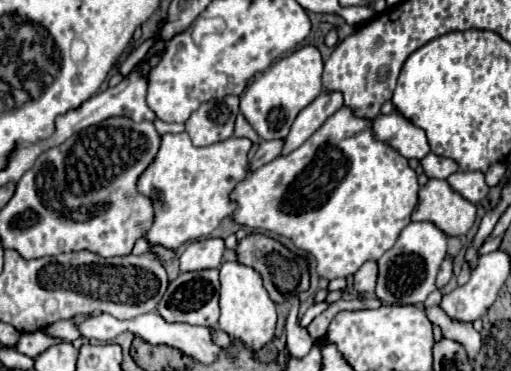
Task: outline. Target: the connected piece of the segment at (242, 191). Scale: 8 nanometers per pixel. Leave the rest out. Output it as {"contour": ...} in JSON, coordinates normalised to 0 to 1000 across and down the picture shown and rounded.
{"contour":[[[665,288],[630,342],[626,353],[618,353],[591,396],[583,396],[579,407],[564,412],[564,418],[544,418],[540,429],[532,429],[532,439],[521,439],[517,450],[501,456],[493,472],[485,472],[474,493],[466,493],[466,504],[454,520],[454,536],[462,542],[462,569],[458,569],[458,590],[470,606],[493,612],[501,623],[536,623],[544,633],[556,633],[564,644],[571,644],[571,655],[603,682],[611,682],[622,704],[622,736],[634,752],[658,752],[658,747],[689,747],[716,704],[728,698],[744,698],[744,687],[751,687],[759,671],[771,666],[775,644],[783,639],[783,623],[802,601],[802,580],[814,558],[818,542],[818,482],[814,466],[802,456],[798,429],[791,429],[775,402],[767,402],[759,385],[744,385],[732,364],[728,364],[728,321],[697,321],[697,310],[689,310],[689,299],[681,299],[681,288]]]}

